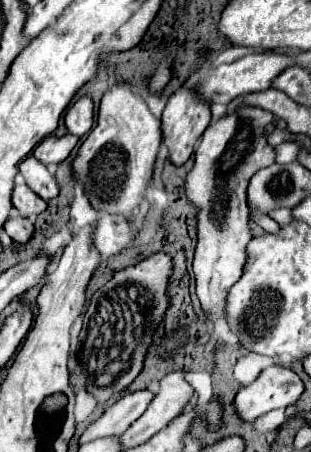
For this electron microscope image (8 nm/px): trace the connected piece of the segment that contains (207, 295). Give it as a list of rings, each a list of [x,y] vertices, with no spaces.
[[[239,108],[235,114],[223,116],[213,122],[201,136],[195,150],[195,166],[185,178],[185,196],[197,210],[197,248],[193,272],[197,280],[197,298],[205,316],[227,320],[227,294],[229,288],[241,278],[247,262],[247,244],[253,234],[249,228],[249,210],[245,190],[249,178],[275,162],[275,148],[263,138],[265,126],[273,122],[273,114],[261,108]]]

